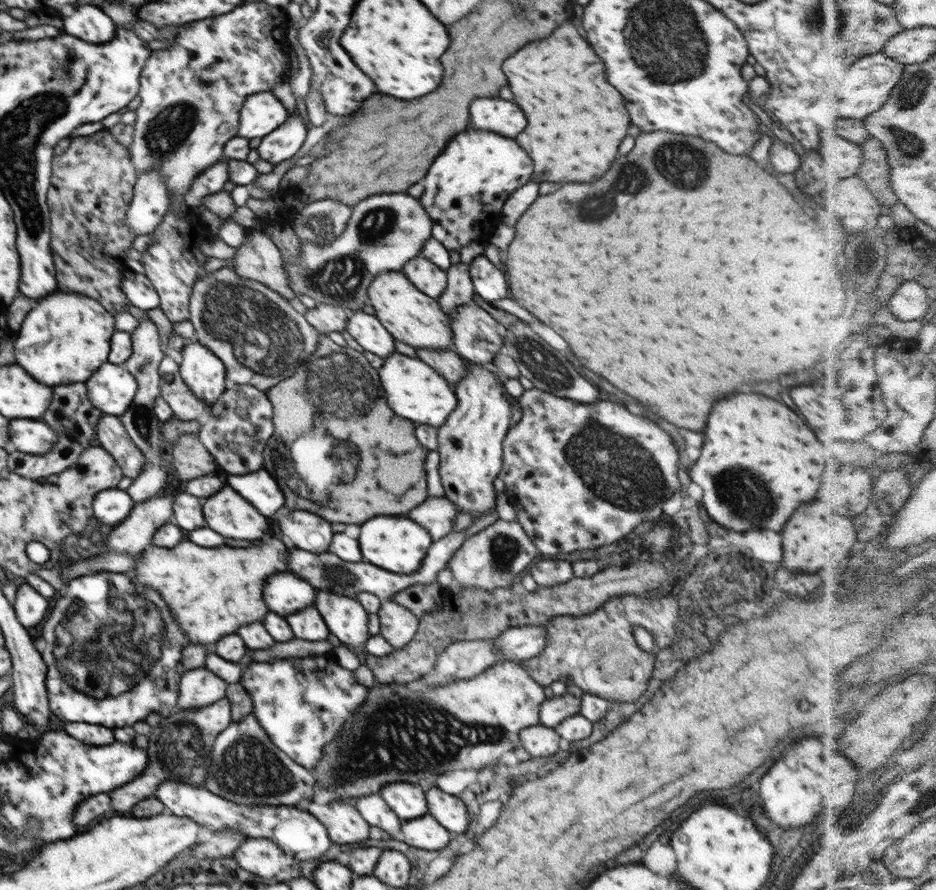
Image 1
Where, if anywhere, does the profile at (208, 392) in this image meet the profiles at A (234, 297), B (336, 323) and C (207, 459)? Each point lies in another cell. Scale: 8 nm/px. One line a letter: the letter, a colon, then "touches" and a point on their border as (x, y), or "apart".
A: touches (213, 356)
B: apart
C: apart

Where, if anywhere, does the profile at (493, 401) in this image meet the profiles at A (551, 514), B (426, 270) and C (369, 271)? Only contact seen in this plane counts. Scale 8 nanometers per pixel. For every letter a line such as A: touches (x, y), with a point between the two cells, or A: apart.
A: touches (502, 451)
B: apart
C: apart

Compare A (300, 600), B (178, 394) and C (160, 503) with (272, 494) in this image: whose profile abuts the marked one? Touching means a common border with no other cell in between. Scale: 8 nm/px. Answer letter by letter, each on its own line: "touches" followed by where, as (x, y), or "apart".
A: apart
B: apart
C: apart

